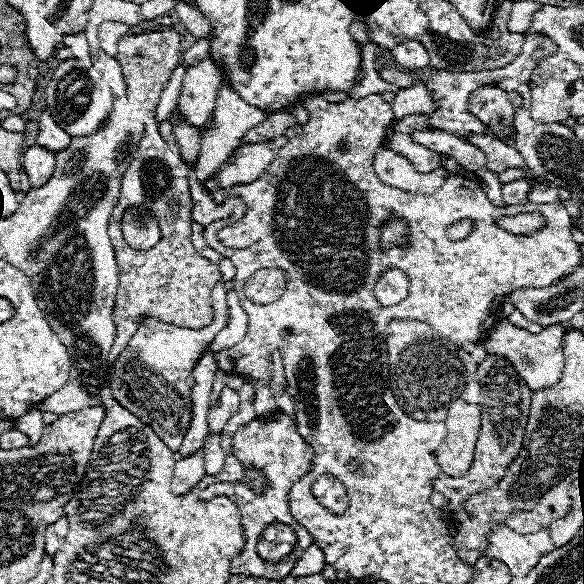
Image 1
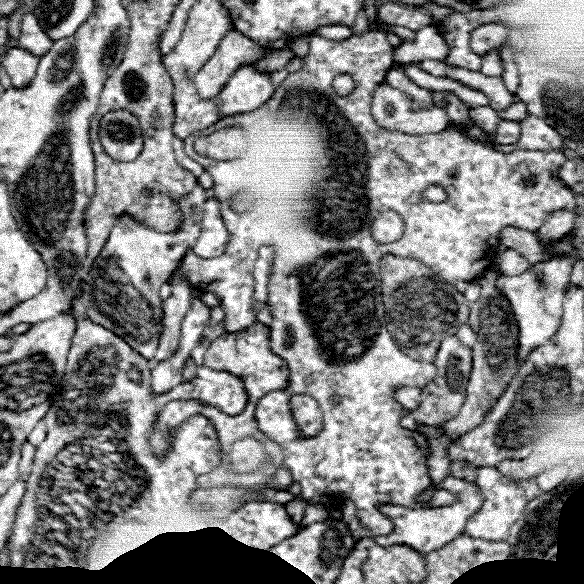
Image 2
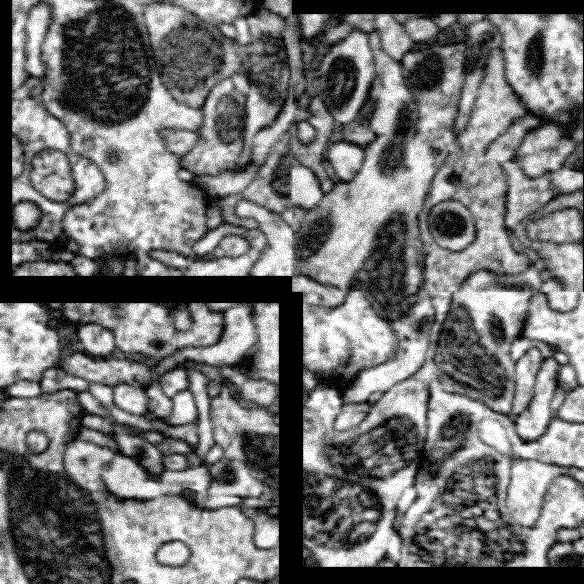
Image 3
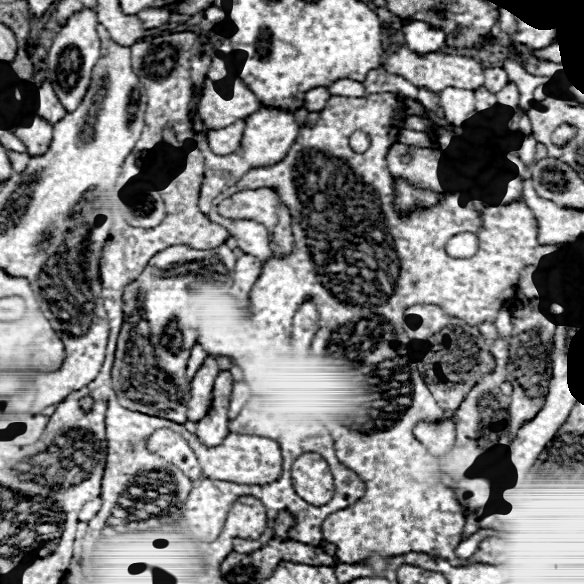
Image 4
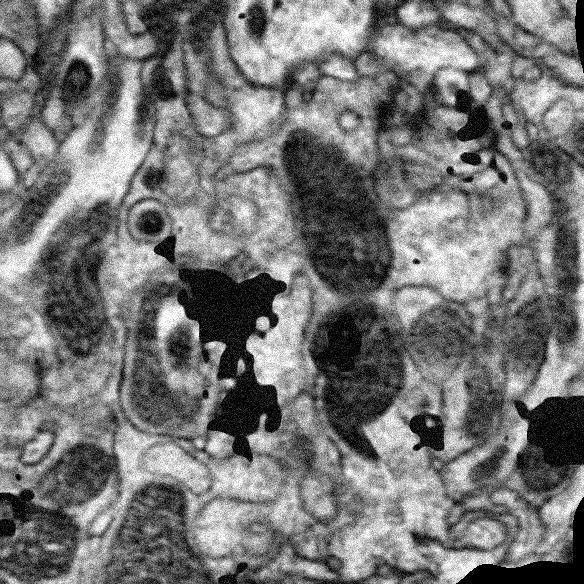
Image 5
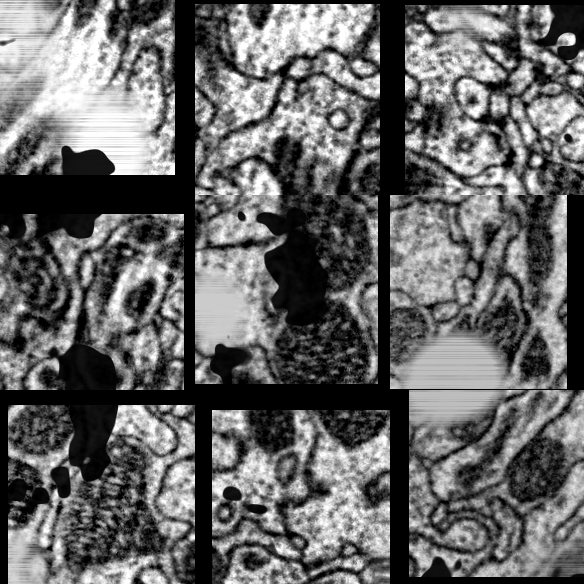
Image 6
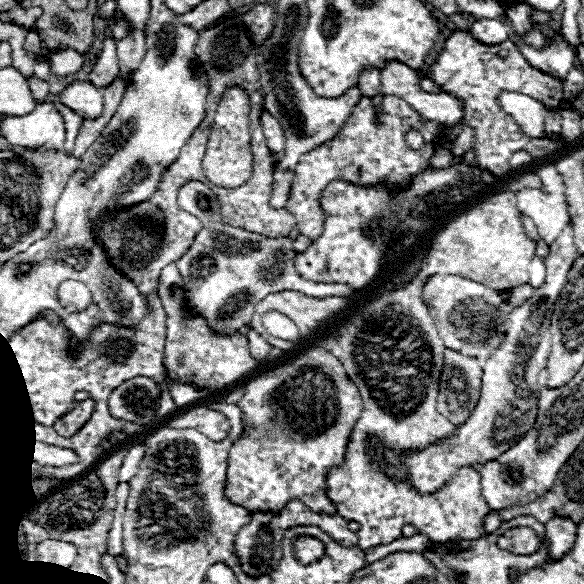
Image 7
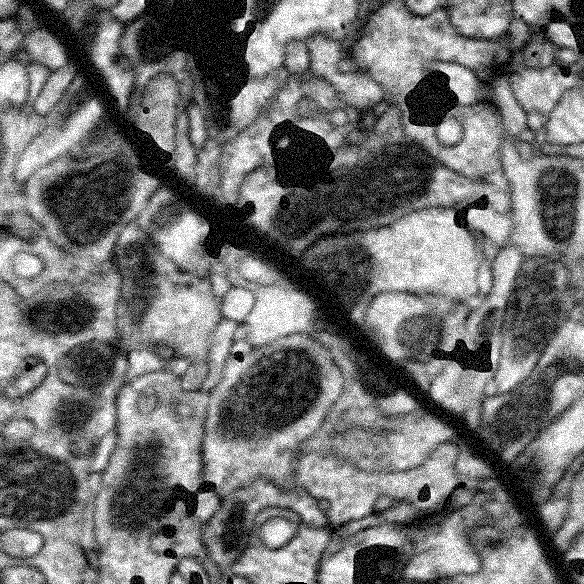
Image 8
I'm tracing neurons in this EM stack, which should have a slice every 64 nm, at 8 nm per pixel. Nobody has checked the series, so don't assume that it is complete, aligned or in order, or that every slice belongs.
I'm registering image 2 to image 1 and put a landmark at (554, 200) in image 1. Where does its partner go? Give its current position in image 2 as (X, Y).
(553, 145)

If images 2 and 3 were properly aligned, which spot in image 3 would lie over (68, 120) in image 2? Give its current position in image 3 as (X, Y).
(399, 217)

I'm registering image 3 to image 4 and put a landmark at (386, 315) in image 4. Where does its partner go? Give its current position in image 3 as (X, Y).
(123, 11)

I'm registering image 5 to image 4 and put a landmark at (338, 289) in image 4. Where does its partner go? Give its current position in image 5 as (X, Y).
(330, 271)

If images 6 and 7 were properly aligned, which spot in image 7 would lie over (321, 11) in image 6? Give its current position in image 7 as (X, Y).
(390, 30)

